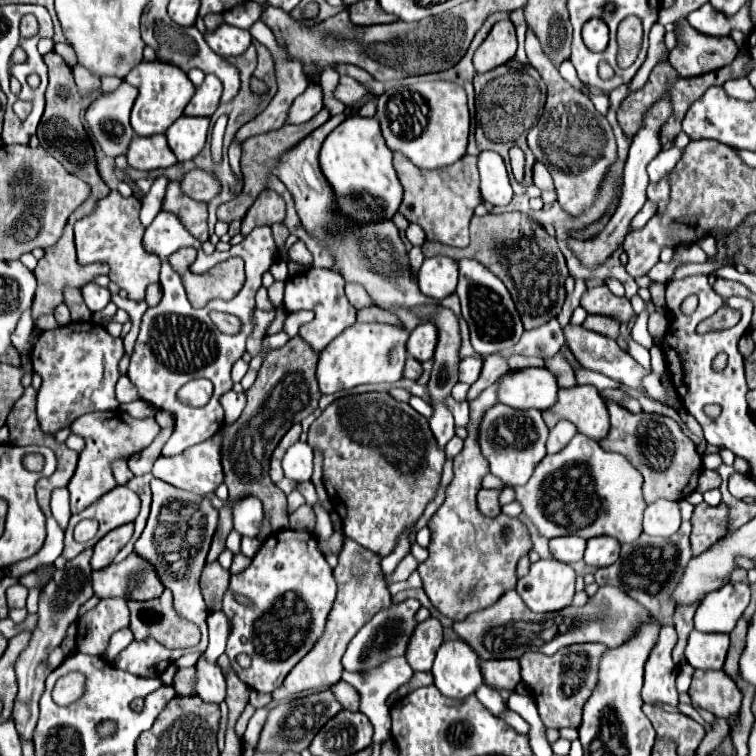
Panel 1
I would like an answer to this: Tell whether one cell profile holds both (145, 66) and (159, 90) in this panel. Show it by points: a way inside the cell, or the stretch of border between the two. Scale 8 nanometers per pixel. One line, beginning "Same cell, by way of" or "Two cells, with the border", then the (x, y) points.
Same cell, by way of (156, 83)

